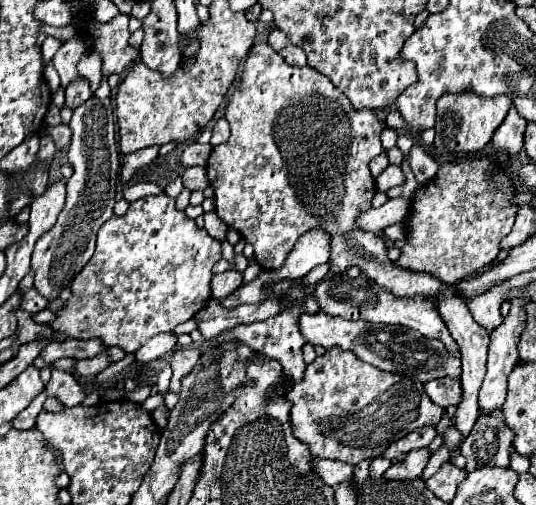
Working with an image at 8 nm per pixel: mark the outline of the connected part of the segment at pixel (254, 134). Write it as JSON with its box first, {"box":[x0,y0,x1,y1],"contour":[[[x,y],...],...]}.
{"box":[207,43,489,439],"contour":[[[255,43],[249,51],[249,57],[243,63],[241,77],[227,99],[225,119],[231,119],[231,139],[223,145],[213,147],[207,161],[209,183],[215,189],[217,215],[231,229],[239,231],[247,243],[255,247],[255,261],[265,269],[279,269],[287,253],[293,249],[293,245],[303,233],[311,229],[325,229],[333,237],[331,273],[339,273],[357,265],[361,271],[367,273],[371,281],[375,281],[379,287],[391,291],[397,297],[413,297],[421,293],[431,299],[437,299],[437,309],[445,319],[451,337],[459,345],[463,359],[463,375],[461,375],[463,397],[457,405],[453,427],[465,439],[479,417],[477,393],[487,371],[485,363],[487,363],[489,331],[483,329],[479,323],[475,323],[467,305],[459,301],[459,297],[453,293],[449,285],[443,285],[439,279],[427,273],[413,273],[407,269],[399,269],[393,261],[389,261],[385,241],[379,235],[355,229],[357,215],[371,207],[371,199],[375,195],[375,179],[369,173],[369,161],[383,151],[379,139],[383,125],[379,123],[375,113],[355,109],[351,101],[325,75],[321,75],[313,67],[287,65],[287,61],[283,61],[283,57],[275,53],[269,43]]]}

